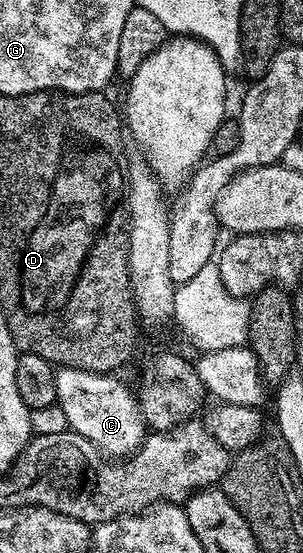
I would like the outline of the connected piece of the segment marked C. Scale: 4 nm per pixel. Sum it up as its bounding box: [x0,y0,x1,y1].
[56,367,146,458]

